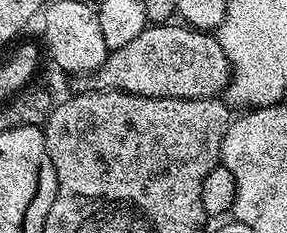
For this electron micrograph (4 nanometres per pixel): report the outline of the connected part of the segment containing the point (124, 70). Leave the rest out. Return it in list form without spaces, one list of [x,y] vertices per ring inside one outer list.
[[[148,25],[128,45],[113,48],[104,65],[85,76],[91,91],[123,91],[140,97],[212,99],[230,85],[230,62],[213,34],[189,25]]]

